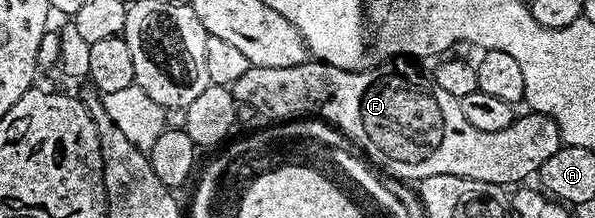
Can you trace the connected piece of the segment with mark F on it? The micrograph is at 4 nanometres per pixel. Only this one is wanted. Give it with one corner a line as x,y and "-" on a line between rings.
315,59
294,67
253,65
230,88
241,106
264,109
266,116
276,117
272,119
307,115
335,126
387,176
403,183
418,183
430,175
458,175
516,187
531,173
539,174
542,163
560,149
560,128
541,113
525,112
502,131
478,131
462,115
460,98
437,89
412,65
408,59
375,69
343,69

